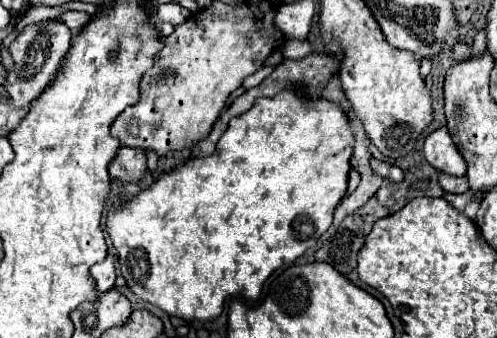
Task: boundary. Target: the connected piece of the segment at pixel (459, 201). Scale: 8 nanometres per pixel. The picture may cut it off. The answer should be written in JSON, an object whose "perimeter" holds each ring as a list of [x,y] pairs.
{"perimeter":[[[468,190],[465,193],[465,196],[449,196],[449,194],[445,194],[445,198],[457,208],[457,210],[463,210],[465,206],[473,201],[475,193],[472,190]]]}

